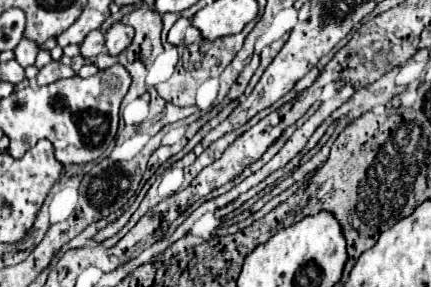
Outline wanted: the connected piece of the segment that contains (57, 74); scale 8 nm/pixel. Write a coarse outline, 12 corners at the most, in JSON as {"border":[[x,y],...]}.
{"border":[[60,62],[46,64],[36,82],[52,84],[62,78],[72,78],[76,72]]}

